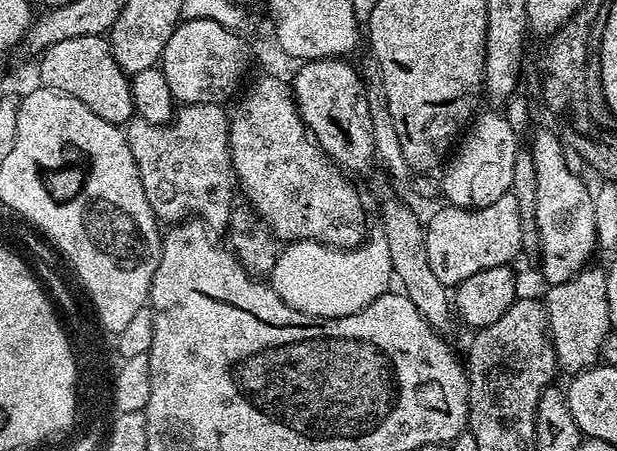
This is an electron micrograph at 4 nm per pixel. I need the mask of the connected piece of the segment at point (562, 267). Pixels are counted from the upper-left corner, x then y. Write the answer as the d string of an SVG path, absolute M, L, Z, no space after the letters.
M540 131L530 143L534 161L534 177L538 181L536 224L540 234L539 258L544 259L545 284L570 281L589 262L588 255L598 251L594 223L594 195L572 172L569 156L561 136L552 131Z

